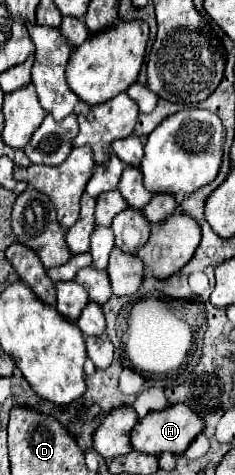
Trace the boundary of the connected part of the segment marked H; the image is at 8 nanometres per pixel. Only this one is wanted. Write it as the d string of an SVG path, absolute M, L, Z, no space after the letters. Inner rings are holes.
M171 404L165 410L159 412L149 412L145 418L141 418L133 432L131 432L131 444L133 450L143 452L143 454L161 454L161 452L173 452L173 454L183 454L189 444L195 440L199 432L203 432L205 422L197 412L189 410L183 404Z

